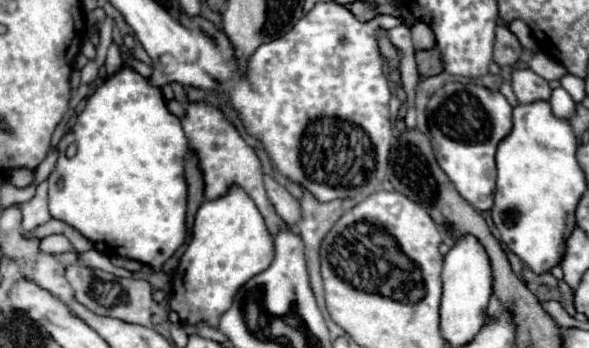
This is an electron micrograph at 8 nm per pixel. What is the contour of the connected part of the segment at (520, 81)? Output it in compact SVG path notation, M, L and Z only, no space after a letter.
M514 70L512 72L512 88L516 98L522 102L538 102L538 100L550 100L552 88L548 82L534 74L532 70Z

